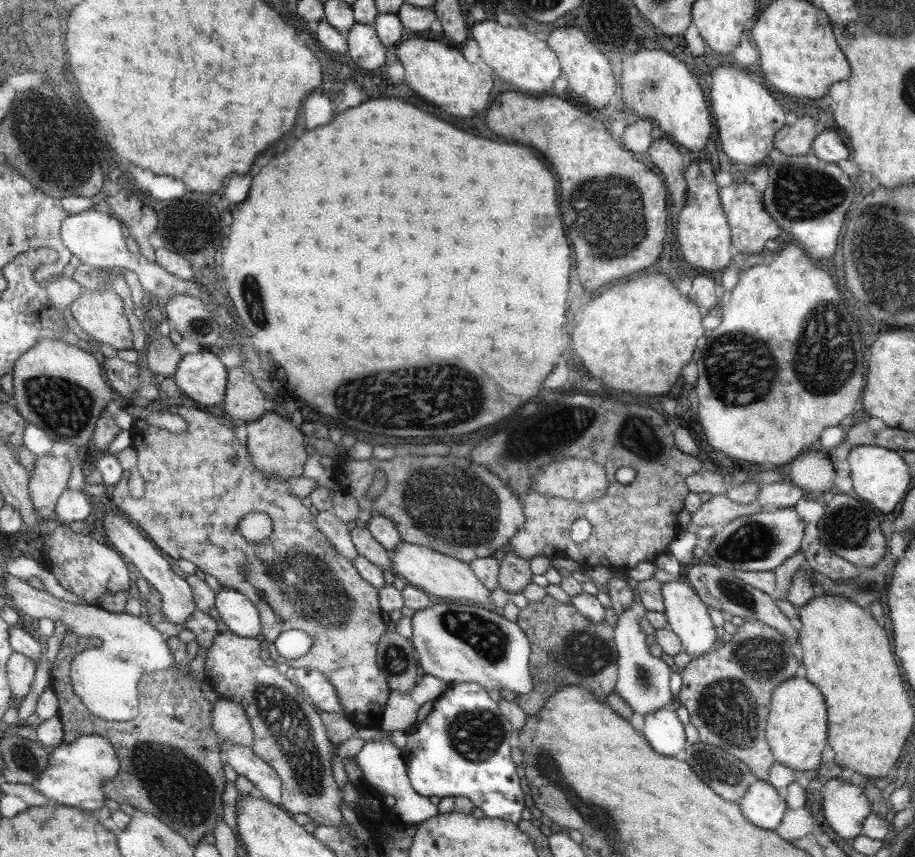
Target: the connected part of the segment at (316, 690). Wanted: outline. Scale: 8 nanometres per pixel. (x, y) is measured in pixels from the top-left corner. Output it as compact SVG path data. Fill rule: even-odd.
M308 668L296 669L293 680L303 687L304 692L321 711L343 713L344 708L340 704L336 688L322 672Z

